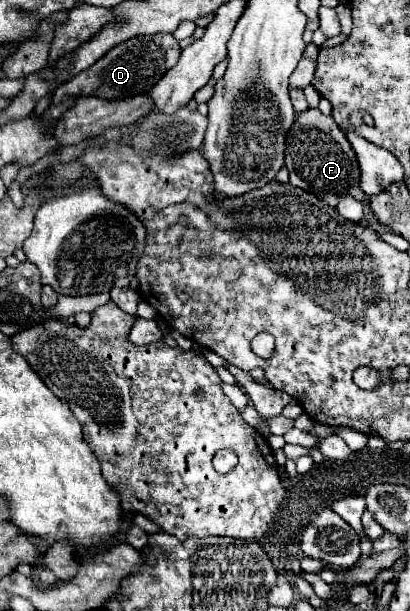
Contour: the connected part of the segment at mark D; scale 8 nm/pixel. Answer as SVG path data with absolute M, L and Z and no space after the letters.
M171 33L167 35L141 35L133 37L125 43L119 43L113 47L105 57L101 57L95 65L89 69L77 73L67 83L61 83L53 97L51 105L59 105L65 97L107 97L107 99L119 99L119 97L135 97L139 93L149 91L167 69L171 69L179 59L179 43L173 39Z

